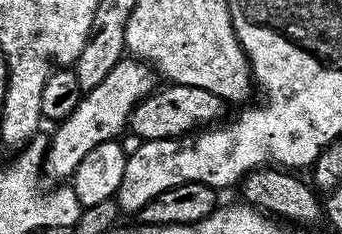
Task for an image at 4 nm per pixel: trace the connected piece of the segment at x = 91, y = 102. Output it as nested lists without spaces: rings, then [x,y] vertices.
[[[131,55],[121,59],[114,67],[114,71],[110,71],[110,75],[106,75],[102,83],[98,83],[98,87],[87,90],[81,96],[78,107],[70,111],[67,119],[55,126],[56,134],[53,135],[52,141],[50,137],[46,145],[43,172],[47,176],[49,173],[52,177],[60,177],[56,179],[71,178],[78,163],[82,161],[82,155],[94,151],[98,143],[117,140],[125,132],[132,108],[146,94],[157,88],[157,85],[154,70],[147,61],[141,61]]]

